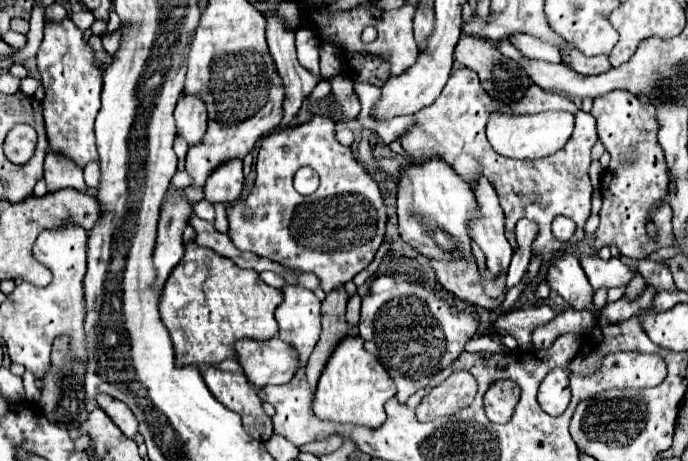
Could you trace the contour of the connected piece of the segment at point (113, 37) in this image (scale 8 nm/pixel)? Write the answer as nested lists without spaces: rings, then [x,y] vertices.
[[[120,24],[120,28],[112,34],[102,34],[102,44],[106,48],[106,52],[114,54],[114,50],[120,48],[120,40],[122,40],[122,30],[124,30],[124,24]]]

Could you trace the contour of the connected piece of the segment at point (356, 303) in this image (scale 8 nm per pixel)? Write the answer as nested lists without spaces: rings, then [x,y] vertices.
[[[352,296],[348,300],[348,312],[346,312],[346,320],[350,324],[350,328],[356,328],[358,324],[358,318],[360,318],[360,296]]]

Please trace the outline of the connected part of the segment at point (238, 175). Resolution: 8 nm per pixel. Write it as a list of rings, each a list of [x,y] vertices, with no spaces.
[[[242,160],[218,166],[214,176],[210,176],[210,182],[204,186],[204,198],[210,204],[232,204],[242,192],[242,182]]]

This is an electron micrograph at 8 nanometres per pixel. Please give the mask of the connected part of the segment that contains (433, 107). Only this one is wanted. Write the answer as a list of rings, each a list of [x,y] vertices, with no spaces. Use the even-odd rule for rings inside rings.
[[[458,68],[450,74],[436,102],[420,110],[416,114],[416,126],[402,136],[402,148],[410,156],[412,164],[422,164],[430,158],[444,160],[472,188],[474,188],[474,178],[478,174],[484,174],[500,198],[500,206],[506,216],[506,238],[514,250],[518,250],[518,240],[514,234],[516,222],[520,218],[528,218],[538,224],[538,234],[532,242],[532,256],[538,256],[542,264],[550,264],[558,254],[562,254],[562,250],[566,250],[566,246],[558,242],[550,232],[554,216],[568,216],[576,222],[576,232],[571,238],[572,242],[581,241],[585,237],[584,222],[590,218],[590,200],[592,200],[588,166],[592,162],[590,150],[596,142],[598,142],[596,118],[576,108],[570,98],[546,92],[532,84],[520,102],[502,108],[500,102],[494,102],[484,92],[478,74],[474,74],[474,70],[468,68]],[[548,110],[568,110],[576,116],[574,134],[570,136],[564,150],[558,150],[554,156],[542,160],[514,160],[514,158],[510,160],[500,156],[486,140],[486,124],[494,112],[522,116],[522,114],[540,114]]]

